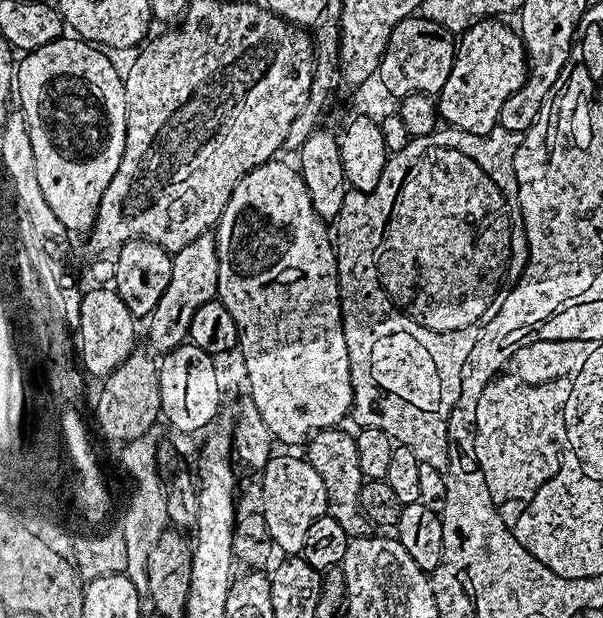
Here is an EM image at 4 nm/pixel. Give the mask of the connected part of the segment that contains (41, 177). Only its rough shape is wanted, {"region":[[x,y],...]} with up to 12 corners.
{"region":[[77,35],[29,50],[16,101],[48,207],[94,225],[126,82]]}

